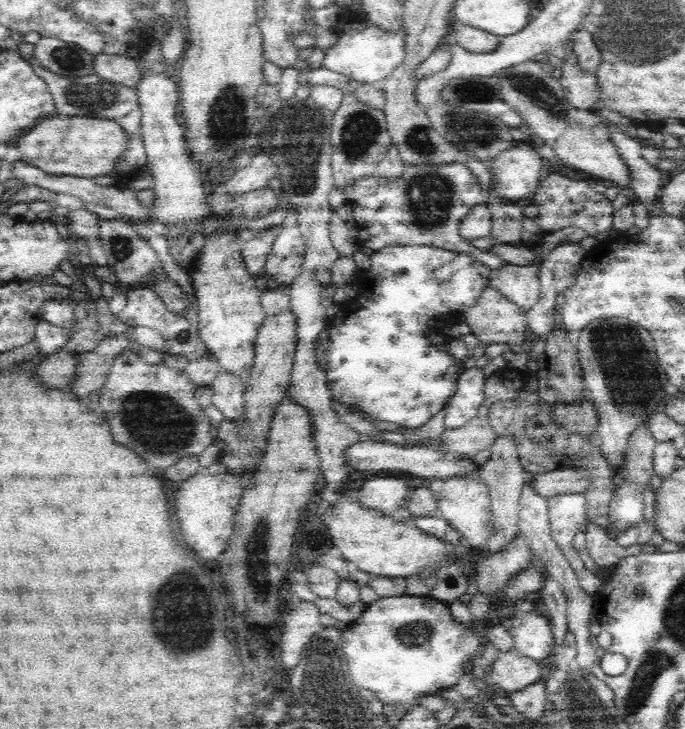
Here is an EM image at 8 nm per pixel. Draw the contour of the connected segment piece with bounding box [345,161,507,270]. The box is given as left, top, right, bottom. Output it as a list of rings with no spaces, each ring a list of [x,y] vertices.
[[[457,161],[448,165],[427,165],[420,167],[405,167],[403,176],[398,180],[386,182],[385,179],[368,175],[358,182],[352,182],[345,188],[345,202],[352,207],[354,222],[358,229],[357,242],[360,246],[382,250],[388,246],[432,246],[444,250],[455,251],[458,254],[467,254],[483,264],[486,268],[496,270],[507,264],[494,253],[475,248],[468,240],[462,240],[459,234],[464,217],[472,207],[485,203],[486,197],[480,188],[479,182],[472,177],[472,172],[464,163]]]

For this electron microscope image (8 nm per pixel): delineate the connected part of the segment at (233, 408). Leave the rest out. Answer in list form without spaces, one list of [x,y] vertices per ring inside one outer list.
[[[220,371],[210,388],[212,403],[224,415],[226,420],[240,424],[244,422],[244,393],[245,385],[235,374]]]

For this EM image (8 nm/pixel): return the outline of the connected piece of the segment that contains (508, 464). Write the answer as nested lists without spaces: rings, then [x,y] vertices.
[[[511,434],[496,435],[496,440],[492,442],[489,450],[491,457],[480,466],[476,477],[489,488],[491,494],[493,531],[492,536],[484,545],[491,553],[494,553],[510,544],[512,538],[516,538],[516,534],[519,532],[519,500],[526,472],[518,458],[515,438],[512,438]]]

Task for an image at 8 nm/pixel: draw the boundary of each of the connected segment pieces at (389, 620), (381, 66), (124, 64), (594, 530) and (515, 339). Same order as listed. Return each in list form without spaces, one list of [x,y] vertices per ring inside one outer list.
[[[428,596],[379,598],[366,605],[362,615],[341,634],[345,661],[352,684],[370,690],[382,704],[408,712],[419,706],[418,698],[438,694],[458,684],[464,664],[478,656],[481,628],[467,629],[450,611],[450,605]]]
[[[342,11],[339,21],[333,28],[339,39],[328,49],[320,66],[330,72],[348,75],[360,85],[376,85],[384,80],[404,62],[405,28],[396,31],[386,31],[369,24],[364,12]]]
[[[100,54],[95,56],[94,74],[119,86],[137,89],[141,74],[130,57]]]
[[[587,522],[583,530],[586,536],[585,548],[598,567],[609,570],[628,554],[617,540],[606,534],[606,530],[602,529],[600,525]]]
[[[488,285],[478,300],[464,309],[465,323],[482,344],[523,344],[525,310]]]

